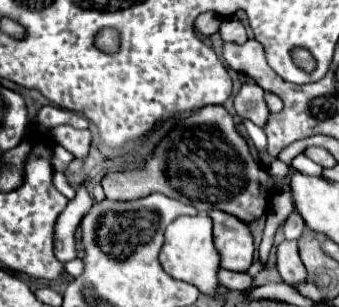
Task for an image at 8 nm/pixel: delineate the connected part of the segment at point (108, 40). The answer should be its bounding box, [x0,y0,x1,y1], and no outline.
[95,29,119,53]

